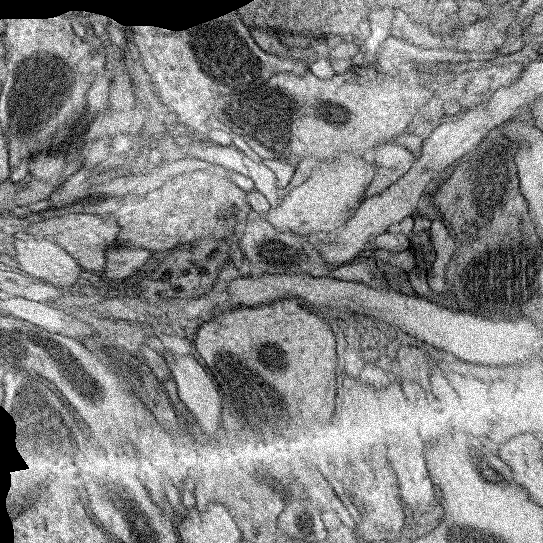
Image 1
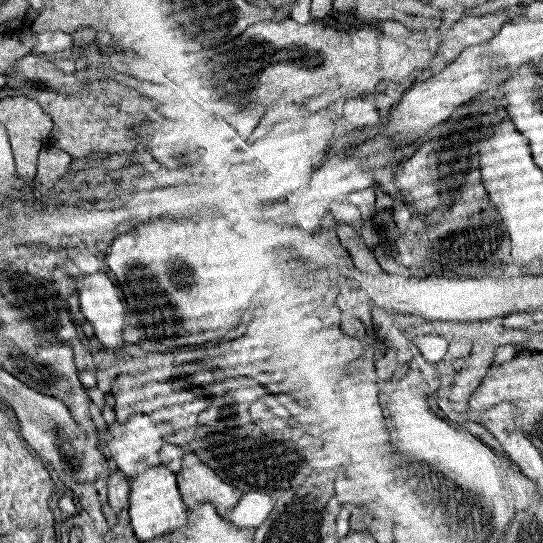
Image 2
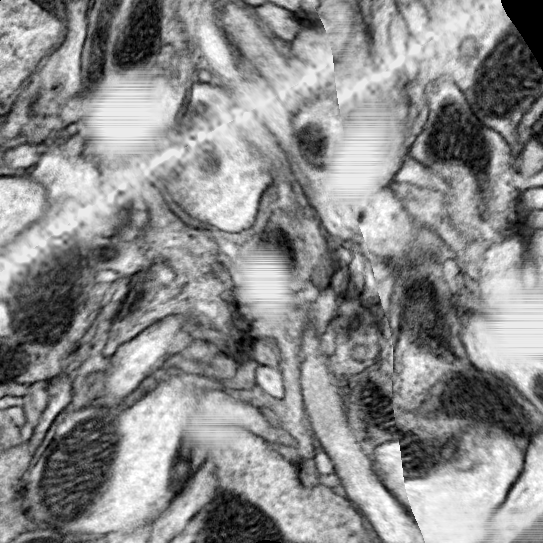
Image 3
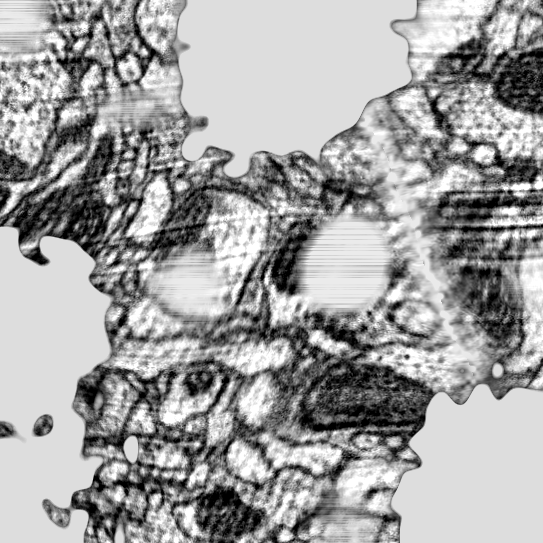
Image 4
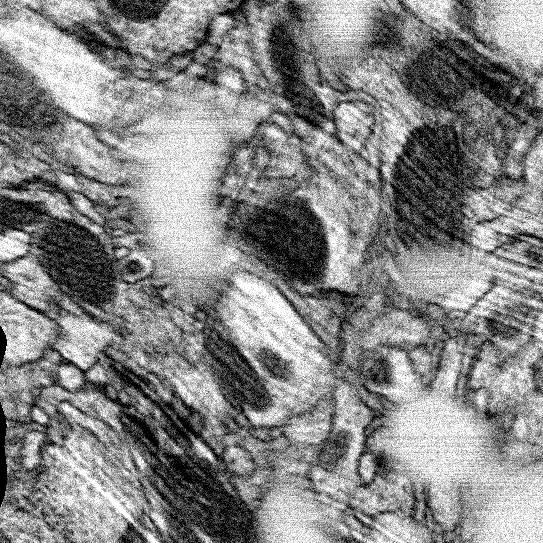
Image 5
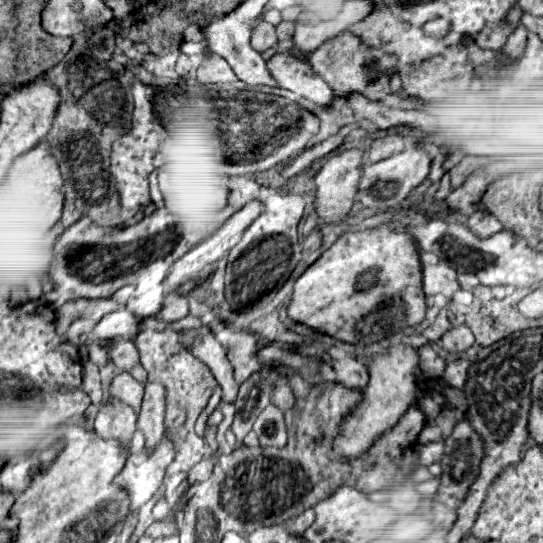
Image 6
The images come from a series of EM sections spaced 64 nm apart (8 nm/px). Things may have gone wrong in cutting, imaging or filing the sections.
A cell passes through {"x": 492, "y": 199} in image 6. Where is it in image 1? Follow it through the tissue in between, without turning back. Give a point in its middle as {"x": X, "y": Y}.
{"x": 78, "y": 232}

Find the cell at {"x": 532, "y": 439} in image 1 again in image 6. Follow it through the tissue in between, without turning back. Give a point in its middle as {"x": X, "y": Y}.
{"x": 16, "y": 478}

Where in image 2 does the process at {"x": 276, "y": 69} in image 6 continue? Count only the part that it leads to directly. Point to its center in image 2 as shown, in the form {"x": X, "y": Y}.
{"x": 243, "y": 122}

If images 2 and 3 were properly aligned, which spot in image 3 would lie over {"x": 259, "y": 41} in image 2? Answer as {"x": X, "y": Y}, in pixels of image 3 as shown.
{"x": 488, "y": 149}

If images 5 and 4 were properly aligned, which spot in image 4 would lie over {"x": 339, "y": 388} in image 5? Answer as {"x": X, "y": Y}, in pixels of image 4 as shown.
{"x": 182, "y": 344}

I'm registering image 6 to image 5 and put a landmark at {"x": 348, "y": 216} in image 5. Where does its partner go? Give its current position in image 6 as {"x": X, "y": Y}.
{"x": 253, "y": 211}

